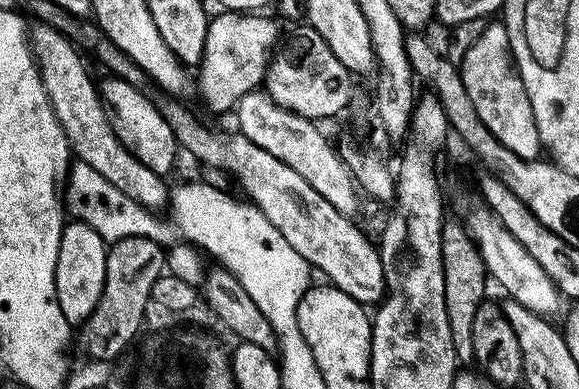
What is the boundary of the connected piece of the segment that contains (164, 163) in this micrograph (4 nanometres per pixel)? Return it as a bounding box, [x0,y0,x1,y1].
[102,77,178,175]

